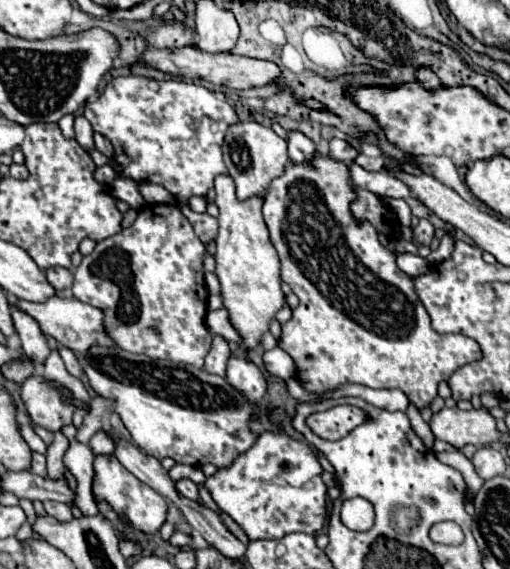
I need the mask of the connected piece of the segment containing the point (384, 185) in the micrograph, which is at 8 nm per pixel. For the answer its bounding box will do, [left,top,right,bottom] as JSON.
[350,163,412,201]

